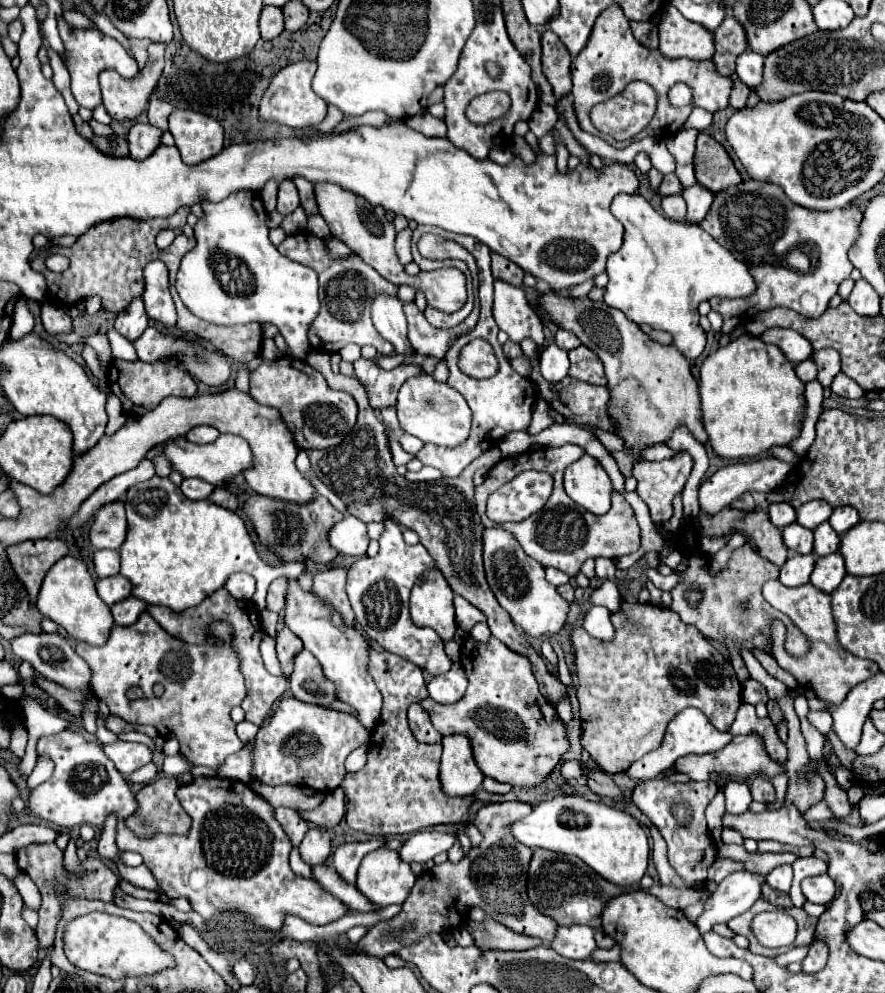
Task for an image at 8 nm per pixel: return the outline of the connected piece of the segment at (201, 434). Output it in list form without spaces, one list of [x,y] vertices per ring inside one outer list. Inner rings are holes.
[[[194,427],[194,429],[188,431],[186,439],[192,441],[192,443],[204,445],[204,443],[212,443],[218,435],[220,435],[220,433],[218,433],[214,427]]]

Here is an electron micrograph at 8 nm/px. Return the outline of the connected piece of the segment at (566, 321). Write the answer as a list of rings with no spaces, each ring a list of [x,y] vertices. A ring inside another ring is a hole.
[[[546,291],[544,295],[540,295],[540,305],[538,305],[544,315],[556,323],[558,327],[578,335],[578,339],[582,341],[582,345],[586,345],[588,349],[592,349],[600,361],[604,363],[604,371],[606,371],[606,379],[610,385],[610,391],[614,393],[614,409],[610,409],[610,413],[618,415],[622,411],[626,411],[626,433],[618,433],[618,437],[622,437],[626,441],[628,447],[632,449],[642,449],[654,443],[664,443],[666,437],[670,437],[672,429],[678,423],[686,423],[688,429],[692,431],[692,435],[700,441],[706,443],[706,431],[702,427],[700,421],[700,395],[698,395],[698,383],[694,379],[694,375],[690,373],[690,365],[686,361],[686,357],[682,357],[682,353],[678,353],[678,349],[674,349],[674,345],[660,345],[656,341],[650,339],[650,335],[646,335],[634,321],[630,321],[622,311],[606,307],[604,301],[592,301],[590,297],[570,297],[570,295],[562,295],[556,291]]]

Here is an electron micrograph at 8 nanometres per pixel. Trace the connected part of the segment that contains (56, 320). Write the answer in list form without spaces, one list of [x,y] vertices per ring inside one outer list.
[[[42,303],[42,325],[50,337],[72,333],[72,317],[58,305]]]

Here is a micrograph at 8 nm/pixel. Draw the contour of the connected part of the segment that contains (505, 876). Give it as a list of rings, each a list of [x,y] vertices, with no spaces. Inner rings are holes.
[[[504,801],[484,805],[476,815],[478,831],[482,833],[482,843],[478,847],[470,847],[468,855],[464,855],[458,863],[446,859],[440,865],[434,865],[426,873],[416,879],[416,885],[402,905],[402,911],[388,921],[380,921],[368,929],[368,933],[358,941],[358,947],[370,955],[384,959],[388,955],[396,955],[405,945],[414,945],[430,933],[444,933],[448,927],[456,929],[464,925],[470,907],[480,907],[486,915],[514,933],[540,937],[544,945],[550,945],[556,937],[556,921],[542,915],[532,901],[528,899],[528,863],[532,859],[532,849],[522,845],[512,833],[510,827],[516,819],[526,817],[534,807],[520,801]],[[408,921],[418,921],[418,929],[414,933],[400,933],[400,929]]]

